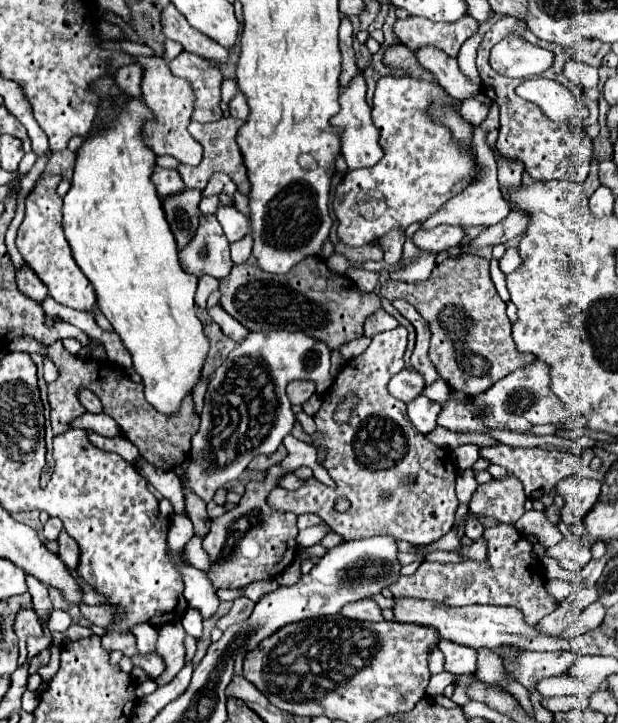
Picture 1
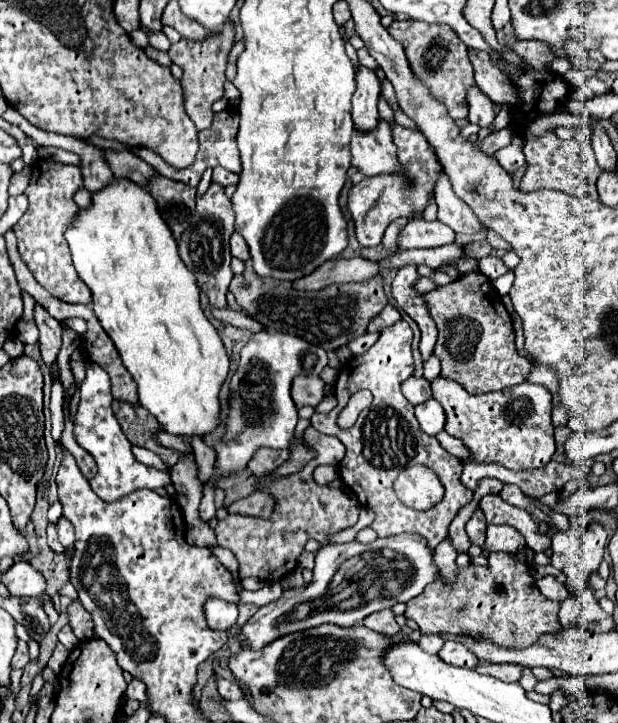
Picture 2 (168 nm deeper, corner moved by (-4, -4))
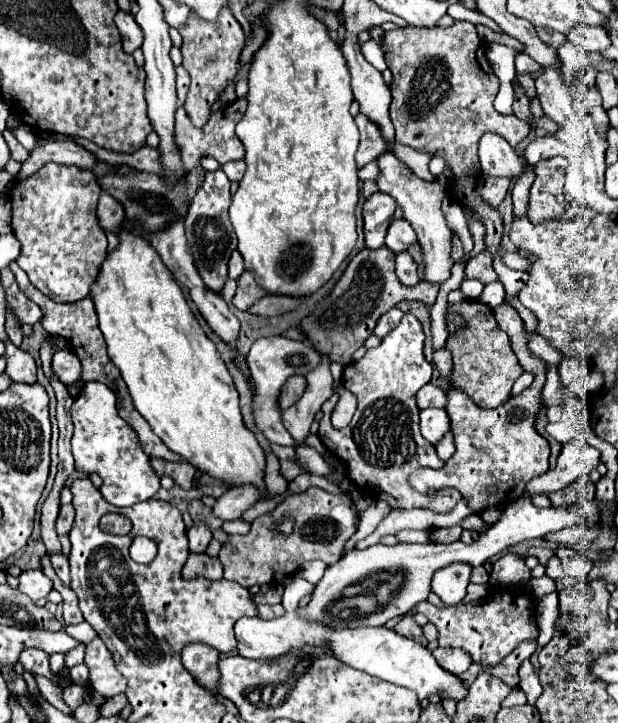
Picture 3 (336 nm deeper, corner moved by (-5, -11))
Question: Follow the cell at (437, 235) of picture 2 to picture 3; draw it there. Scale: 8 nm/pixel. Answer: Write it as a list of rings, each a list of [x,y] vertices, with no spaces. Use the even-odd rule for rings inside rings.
[[[393,219],[385,237],[385,247],[391,247],[391,251],[397,255],[401,251],[407,251],[415,243],[417,243],[417,235],[409,227],[409,223],[405,219]]]

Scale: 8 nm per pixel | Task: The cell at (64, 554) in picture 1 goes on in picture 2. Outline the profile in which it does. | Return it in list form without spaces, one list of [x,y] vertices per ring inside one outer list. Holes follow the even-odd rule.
[[[64,516],[58,518],[56,522],[56,528],[58,528],[58,536],[60,536],[60,542],[66,546],[66,548],[72,548],[74,546],[74,526],[64,520]]]

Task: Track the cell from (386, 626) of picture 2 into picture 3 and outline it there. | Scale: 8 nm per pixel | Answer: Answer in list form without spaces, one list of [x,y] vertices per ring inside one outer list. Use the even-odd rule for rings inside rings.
[[[409,615],[401,617],[399,623],[397,623],[393,629],[395,629],[399,635],[403,635],[403,637],[411,637],[411,639],[419,639],[419,637],[423,637],[421,627],[419,627]]]

